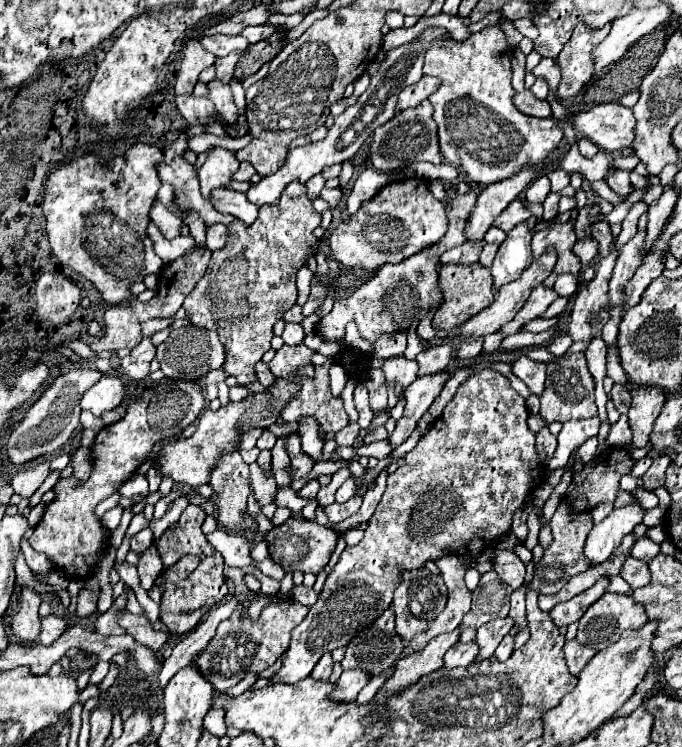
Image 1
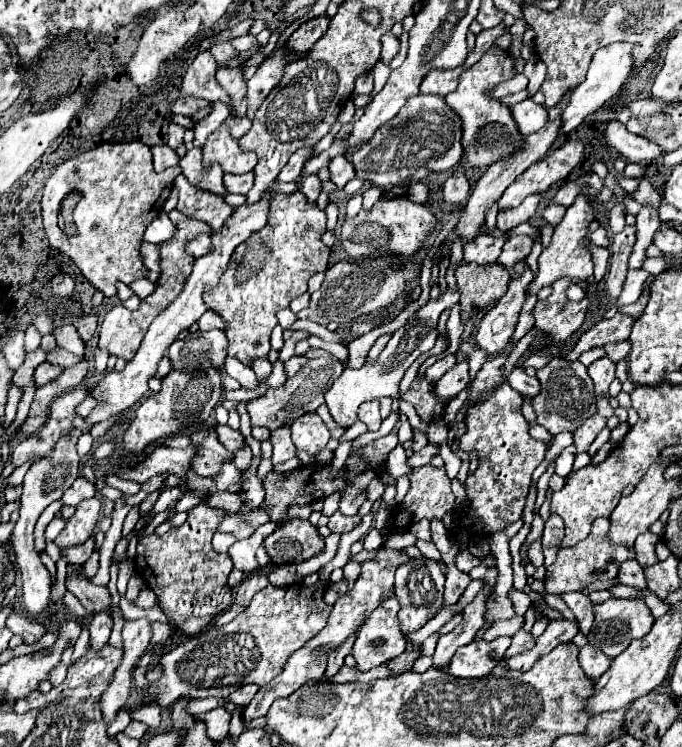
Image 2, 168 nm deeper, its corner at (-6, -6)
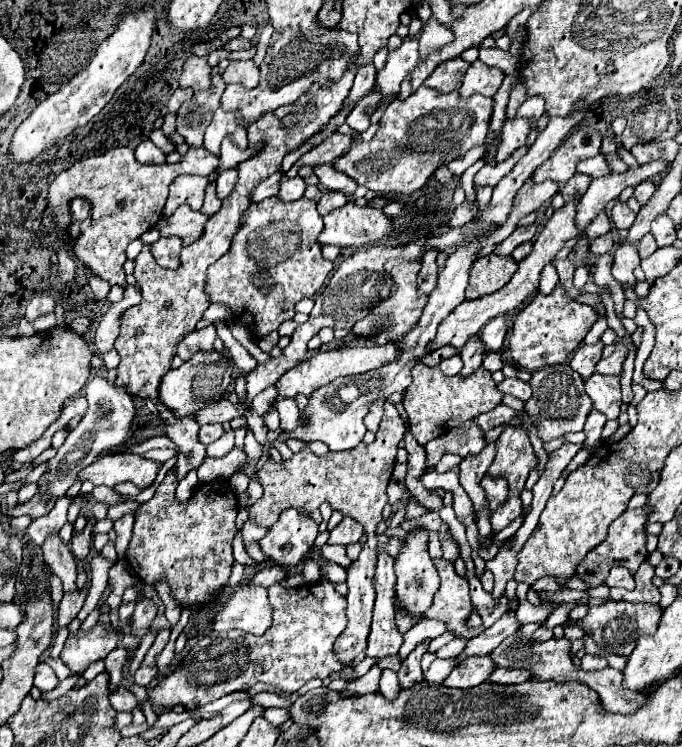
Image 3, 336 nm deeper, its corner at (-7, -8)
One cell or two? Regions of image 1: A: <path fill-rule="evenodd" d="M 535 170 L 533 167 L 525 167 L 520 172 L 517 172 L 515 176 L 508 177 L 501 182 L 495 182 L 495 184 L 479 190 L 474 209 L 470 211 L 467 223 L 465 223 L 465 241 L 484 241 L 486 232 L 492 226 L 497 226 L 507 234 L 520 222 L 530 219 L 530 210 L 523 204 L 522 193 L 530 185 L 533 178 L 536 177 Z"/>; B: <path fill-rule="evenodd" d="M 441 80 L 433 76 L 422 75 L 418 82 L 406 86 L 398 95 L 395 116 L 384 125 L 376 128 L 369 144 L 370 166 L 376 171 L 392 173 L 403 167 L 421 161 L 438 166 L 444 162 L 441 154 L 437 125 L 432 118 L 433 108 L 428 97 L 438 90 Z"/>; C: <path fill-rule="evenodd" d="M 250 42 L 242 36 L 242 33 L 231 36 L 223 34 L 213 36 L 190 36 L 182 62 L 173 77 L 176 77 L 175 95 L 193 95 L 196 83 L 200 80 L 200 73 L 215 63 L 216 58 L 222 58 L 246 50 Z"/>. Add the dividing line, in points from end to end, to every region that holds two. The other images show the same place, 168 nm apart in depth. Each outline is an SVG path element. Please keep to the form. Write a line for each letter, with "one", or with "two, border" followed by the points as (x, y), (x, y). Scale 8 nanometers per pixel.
A: two, border (521, 198), (514, 199), (495, 218), (493, 225)
B: two, border (427, 100), (425, 99), (415, 107), (403, 109), (395, 115)
C: two, border (199, 38), (199, 42), (217, 57)

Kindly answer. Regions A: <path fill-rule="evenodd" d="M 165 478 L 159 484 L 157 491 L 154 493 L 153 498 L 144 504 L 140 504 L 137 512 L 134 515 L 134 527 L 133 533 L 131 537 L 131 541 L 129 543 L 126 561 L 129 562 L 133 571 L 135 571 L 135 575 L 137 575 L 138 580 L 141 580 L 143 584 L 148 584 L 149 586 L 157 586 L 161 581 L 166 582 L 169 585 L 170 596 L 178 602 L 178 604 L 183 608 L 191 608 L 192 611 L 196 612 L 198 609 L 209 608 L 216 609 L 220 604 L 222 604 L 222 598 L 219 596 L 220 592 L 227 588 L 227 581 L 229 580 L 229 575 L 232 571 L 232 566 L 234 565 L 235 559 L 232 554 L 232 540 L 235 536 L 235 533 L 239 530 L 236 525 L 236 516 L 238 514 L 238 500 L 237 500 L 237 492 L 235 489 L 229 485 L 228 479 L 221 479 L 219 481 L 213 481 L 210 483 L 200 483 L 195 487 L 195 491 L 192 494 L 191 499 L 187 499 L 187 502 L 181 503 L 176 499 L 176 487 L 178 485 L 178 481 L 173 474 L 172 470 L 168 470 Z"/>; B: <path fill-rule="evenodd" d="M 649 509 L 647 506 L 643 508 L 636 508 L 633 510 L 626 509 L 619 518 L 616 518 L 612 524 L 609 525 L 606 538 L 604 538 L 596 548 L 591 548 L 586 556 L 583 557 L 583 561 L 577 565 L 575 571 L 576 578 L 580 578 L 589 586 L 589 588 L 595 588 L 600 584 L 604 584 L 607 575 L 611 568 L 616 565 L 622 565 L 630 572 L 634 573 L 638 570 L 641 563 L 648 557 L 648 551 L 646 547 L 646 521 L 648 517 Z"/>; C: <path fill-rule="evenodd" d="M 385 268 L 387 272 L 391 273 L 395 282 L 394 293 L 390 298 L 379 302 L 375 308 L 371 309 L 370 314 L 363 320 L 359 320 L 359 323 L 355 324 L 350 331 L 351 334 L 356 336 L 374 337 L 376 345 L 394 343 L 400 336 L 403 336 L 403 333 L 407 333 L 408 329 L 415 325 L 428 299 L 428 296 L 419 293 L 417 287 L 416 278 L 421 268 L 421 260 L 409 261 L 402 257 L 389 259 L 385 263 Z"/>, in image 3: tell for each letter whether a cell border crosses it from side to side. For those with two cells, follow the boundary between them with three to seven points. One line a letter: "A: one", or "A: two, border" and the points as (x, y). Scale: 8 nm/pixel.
A: one
B: one
C: one

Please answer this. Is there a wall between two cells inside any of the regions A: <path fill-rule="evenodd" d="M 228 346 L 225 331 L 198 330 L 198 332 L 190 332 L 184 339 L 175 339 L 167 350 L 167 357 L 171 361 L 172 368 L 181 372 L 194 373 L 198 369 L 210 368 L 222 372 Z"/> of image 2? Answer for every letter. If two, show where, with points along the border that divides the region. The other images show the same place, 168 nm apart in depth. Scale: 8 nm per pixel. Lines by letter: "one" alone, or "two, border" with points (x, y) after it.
A: one

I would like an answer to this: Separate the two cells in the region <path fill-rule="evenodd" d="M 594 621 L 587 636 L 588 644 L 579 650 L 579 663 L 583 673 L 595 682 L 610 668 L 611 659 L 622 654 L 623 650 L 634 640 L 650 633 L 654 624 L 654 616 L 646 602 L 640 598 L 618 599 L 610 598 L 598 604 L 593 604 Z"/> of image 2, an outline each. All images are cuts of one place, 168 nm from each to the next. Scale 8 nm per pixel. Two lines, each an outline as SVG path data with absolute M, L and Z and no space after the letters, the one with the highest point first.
M610 598L598 604L593 604L594 621L587 636L588 643L602 651L608 658L614 659L634 640L650 633L654 624L654 616L646 602L640 598L618 599Z
M589 643L579 650L578 660L583 673L589 677L592 683L599 680L611 665L611 659Z

